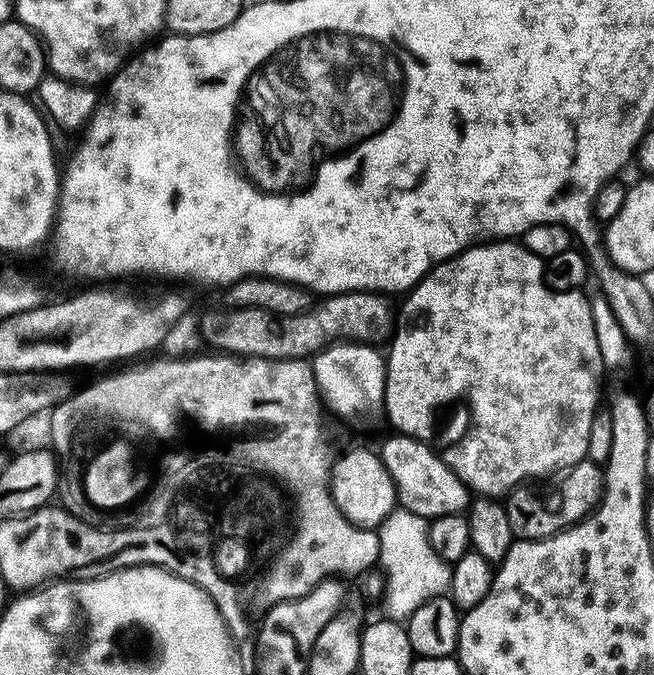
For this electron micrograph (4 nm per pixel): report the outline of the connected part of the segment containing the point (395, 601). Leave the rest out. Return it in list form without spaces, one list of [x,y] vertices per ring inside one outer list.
[[[395,507],[381,522],[379,567],[385,577],[382,604],[388,607],[387,615],[397,622],[407,621],[427,600],[443,596],[452,583],[449,561],[442,559],[428,541],[429,521],[402,507]]]

